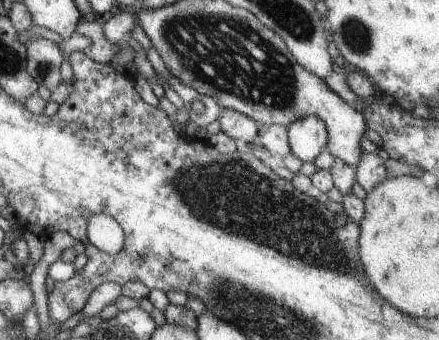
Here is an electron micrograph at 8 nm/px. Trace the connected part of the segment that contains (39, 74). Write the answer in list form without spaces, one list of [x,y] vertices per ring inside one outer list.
[[[32,38],[27,45],[26,67],[38,85],[53,91],[62,81],[59,67],[66,58],[59,44],[45,38]]]

